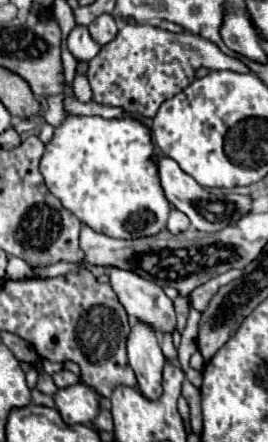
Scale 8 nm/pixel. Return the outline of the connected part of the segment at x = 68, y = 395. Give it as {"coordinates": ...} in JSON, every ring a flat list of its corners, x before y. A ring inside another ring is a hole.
{"coordinates":[[83,382,61,388,53,398,65,424,87,424,99,414,99,398]]}

